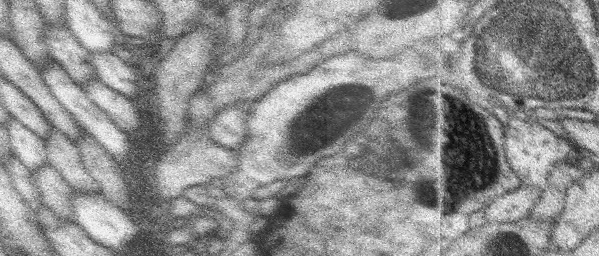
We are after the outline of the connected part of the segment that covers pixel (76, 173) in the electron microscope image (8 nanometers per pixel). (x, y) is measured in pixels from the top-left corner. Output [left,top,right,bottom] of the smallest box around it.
[46,127,100,194]

